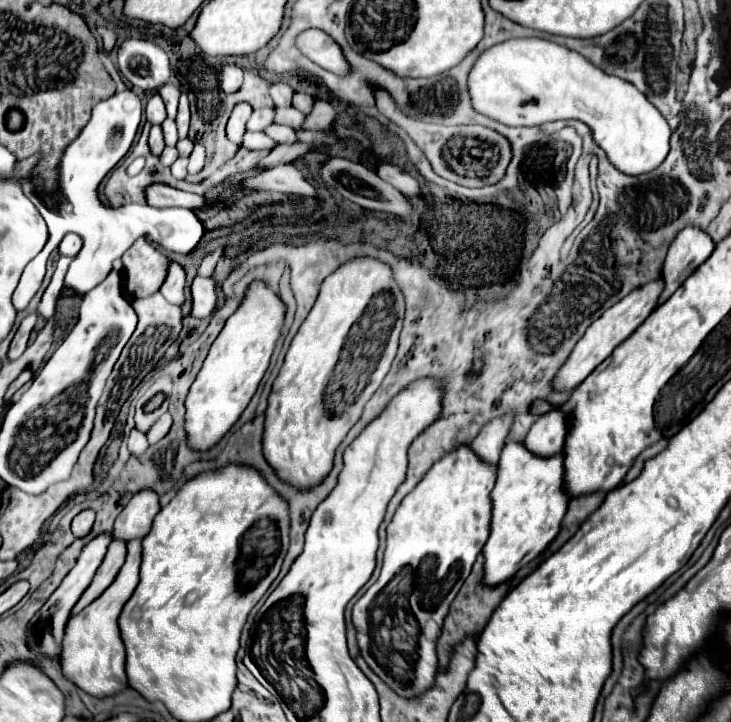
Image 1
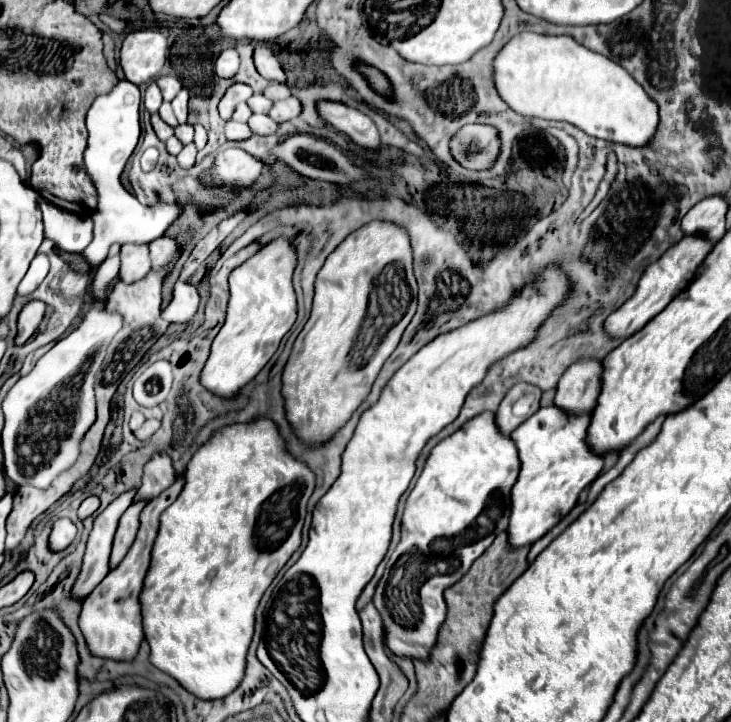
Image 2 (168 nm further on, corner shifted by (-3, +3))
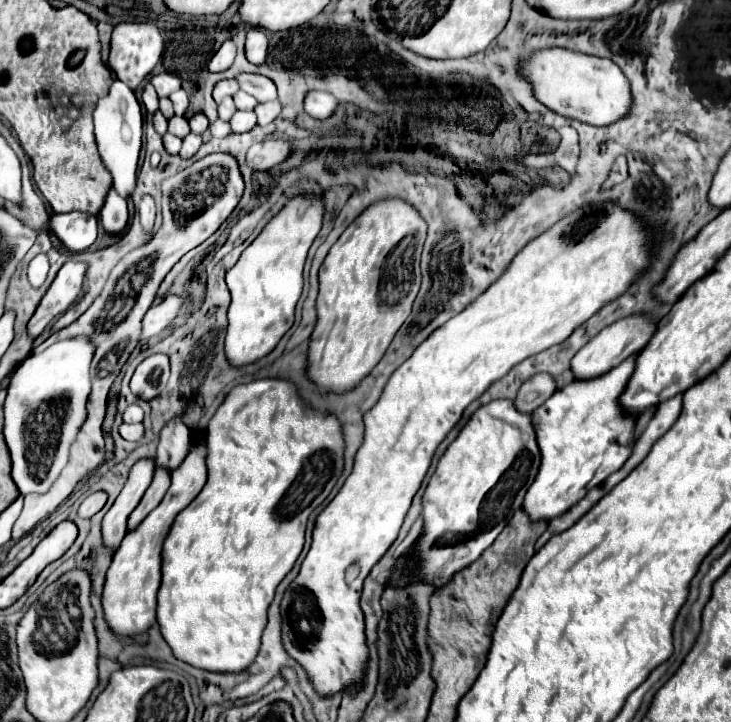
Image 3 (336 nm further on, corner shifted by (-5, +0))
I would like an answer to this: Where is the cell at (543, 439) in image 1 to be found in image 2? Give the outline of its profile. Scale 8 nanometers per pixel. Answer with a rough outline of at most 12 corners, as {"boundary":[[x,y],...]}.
{"boundary":[[579,360],[561,376],[553,404],[569,416],[591,412],[599,360]]}

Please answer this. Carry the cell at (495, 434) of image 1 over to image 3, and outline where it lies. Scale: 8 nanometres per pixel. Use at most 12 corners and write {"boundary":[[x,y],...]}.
{"boundary":[[537,373],[521,385],[515,405],[531,413],[555,391],[551,373]]}

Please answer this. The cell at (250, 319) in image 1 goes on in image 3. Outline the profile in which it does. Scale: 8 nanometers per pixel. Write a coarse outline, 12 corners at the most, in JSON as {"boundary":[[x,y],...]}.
{"boundary":[[291,197],[227,271],[225,353],[265,357],[293,325],[325,201]]}

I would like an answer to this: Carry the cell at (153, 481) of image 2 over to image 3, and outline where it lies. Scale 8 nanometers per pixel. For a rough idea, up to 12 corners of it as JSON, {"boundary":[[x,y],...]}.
{"boundary":[[179,417],[159,433],[155,463],[175,469],[191,431]]}

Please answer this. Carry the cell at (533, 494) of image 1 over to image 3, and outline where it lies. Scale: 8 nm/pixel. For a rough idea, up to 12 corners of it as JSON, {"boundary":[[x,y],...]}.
{"boundary":[[637,353],[533,413],[541,467],[523,509],[565,513],[633,453],[619,405]]}

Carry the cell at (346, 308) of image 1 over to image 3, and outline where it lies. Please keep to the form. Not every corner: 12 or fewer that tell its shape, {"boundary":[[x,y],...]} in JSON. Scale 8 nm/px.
{"boundary":[[369,205],[319,269],[309,377],[343,393],[421,285],[427,223]]}

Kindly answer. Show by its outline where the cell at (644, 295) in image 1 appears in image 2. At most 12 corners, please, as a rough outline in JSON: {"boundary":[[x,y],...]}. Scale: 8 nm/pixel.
{"boundary":[[687,236],[645,268],[637,294],[605,320],[639,332],[693,280],[713,246]]}

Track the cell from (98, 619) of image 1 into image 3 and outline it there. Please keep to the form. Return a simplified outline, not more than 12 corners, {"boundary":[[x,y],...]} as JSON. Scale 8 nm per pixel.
{"boundary":[[205,433],[163,501],[127,531],[103,589],[119,635],[155,623],[161,547],[207,481]]}

